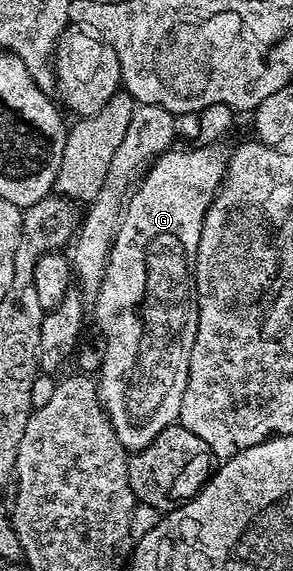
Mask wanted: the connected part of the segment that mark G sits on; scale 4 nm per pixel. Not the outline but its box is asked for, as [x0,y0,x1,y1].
[93,145,228,453]

